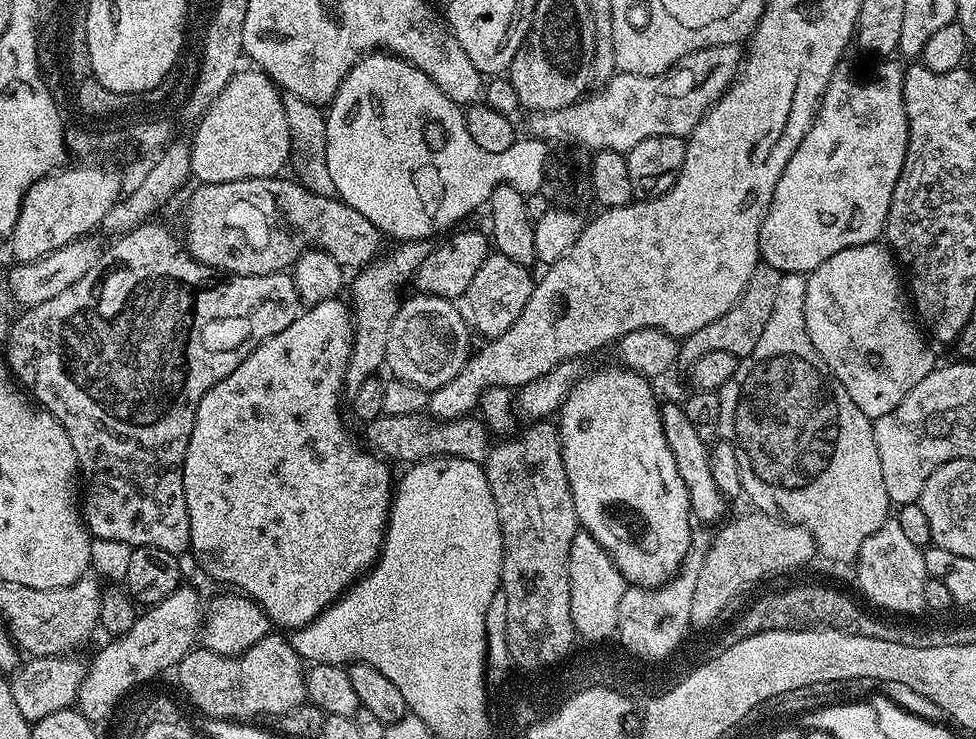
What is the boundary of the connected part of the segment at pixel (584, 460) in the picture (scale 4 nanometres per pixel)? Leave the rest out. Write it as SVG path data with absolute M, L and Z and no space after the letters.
M613 362L605 368L596 368L593 372L585 371L580 381L570 390L570 394L566 394L566 398L560 403L558 413L562 462L566 466L566 478L570 482L570 494L574 498L574 510L579 527L589 532L594 542L598 542L598 546L602 546L602 550L610 554L610 558L624 575L625 581L637 588L661 588L667 580L671 580L684 567L684 559L687 558L688 551L694 547L694 540L692 540L694 517L690 506L690 494L686 490L686 482L682 482L682 474L678 474L674 454L670 454L670 442L666 442L666 434L662 430L660 417L662 404L661 401L656 401L656 392L652 389L652 384L653 381L643 376L641 372L635 372Z

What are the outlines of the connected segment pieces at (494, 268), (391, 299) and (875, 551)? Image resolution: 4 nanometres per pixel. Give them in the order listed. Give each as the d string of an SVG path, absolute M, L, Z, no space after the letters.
M493 251L486 258L486 262L482 262L463 299L468 303L466 312L470 317L471 327L475 331L477 328L484 338L497 340L499 336L506 334L506 330L510 330L510 326L514 326L518 314L526 310L526 302L530 302L534 283L534 276L528 272L531 271L525 265L506 258L498 251Z
M431 239L401 241L394 250L377 257L365 268L355 273L350 290L350 311L353 315L353 332L350 358L344 375L344 389L347 395L357 392L366 378L375 375L385 363L387 339L390 325L397 316L402 303L402 286L415 277L418 267L429 257L435 248Z
M889 518L882 527L874 530L874 534L870 534L870 538L866 538L866 542L862 542L862 550L854 561L855 568L856 584L870 603L888 612L901 612L904 618L925 611L926 582L930 577L924 548L909 541L896 518Z

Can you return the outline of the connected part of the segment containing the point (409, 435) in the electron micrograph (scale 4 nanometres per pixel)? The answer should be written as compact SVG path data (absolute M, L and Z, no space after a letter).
M419 412L397 416L383 415L367 421L363 428L365 440L363 443L368 451L392 462L395 460L415 462L428 460L431 456L457 456L483 465L494 443L484 421L472 414L460 416L456 420L438 420Z

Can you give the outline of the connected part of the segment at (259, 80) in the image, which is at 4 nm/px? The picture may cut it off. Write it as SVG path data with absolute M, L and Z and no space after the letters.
M262 70L252 72L237 71L230 78L226 90L214 98L206 114L196 125L196 136L191 137L192 173L200 184L218 182L238 182L242 178L266 178L280 176L284 163L292 156L290 126L286 126L286 110L282 110L280 101L282 92Z

